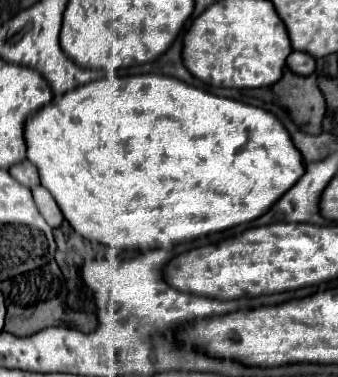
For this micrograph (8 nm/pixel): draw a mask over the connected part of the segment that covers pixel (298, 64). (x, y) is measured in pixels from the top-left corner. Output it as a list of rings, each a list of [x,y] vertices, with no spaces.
[[[293,51],[289,57],[287,57],[287,67],[297,73],[297,75],[311,75],[315,71],[315,59],[309,57],[307,53],[297,53]]]

